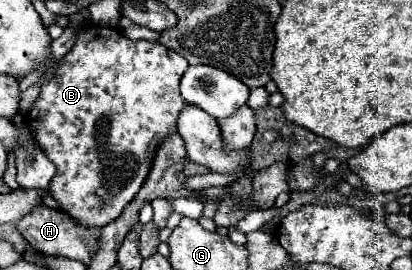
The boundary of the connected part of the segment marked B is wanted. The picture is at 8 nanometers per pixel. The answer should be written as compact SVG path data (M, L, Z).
M101 25L75 27L75 45L59 59L55 75L41 85L39 97L25 117L29 117L33 139L57 167L47 191L57 201L57 209L69 213L77 225L103 229L121 215L123 207L141 189L159 143L177 129L177 115L187 105L179 93L179 81L187 65L179 53L161 43L133 41L123 31Z

